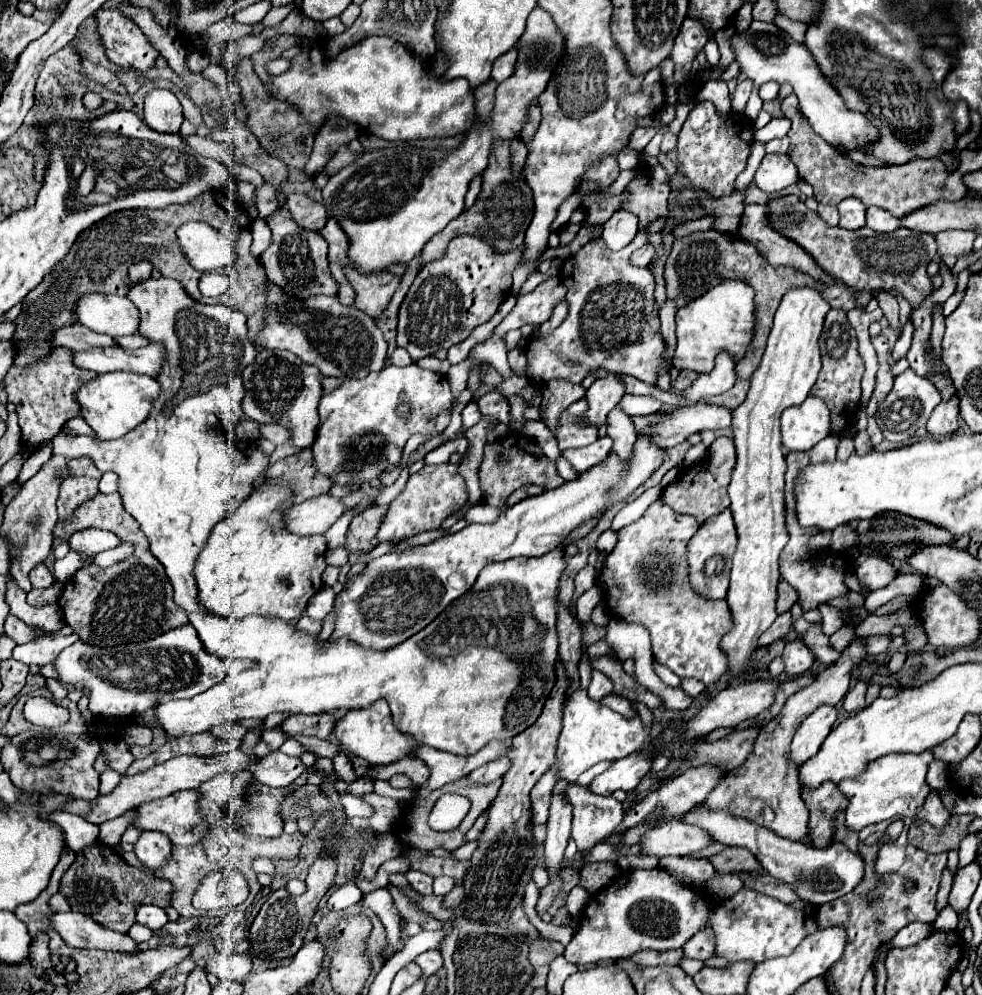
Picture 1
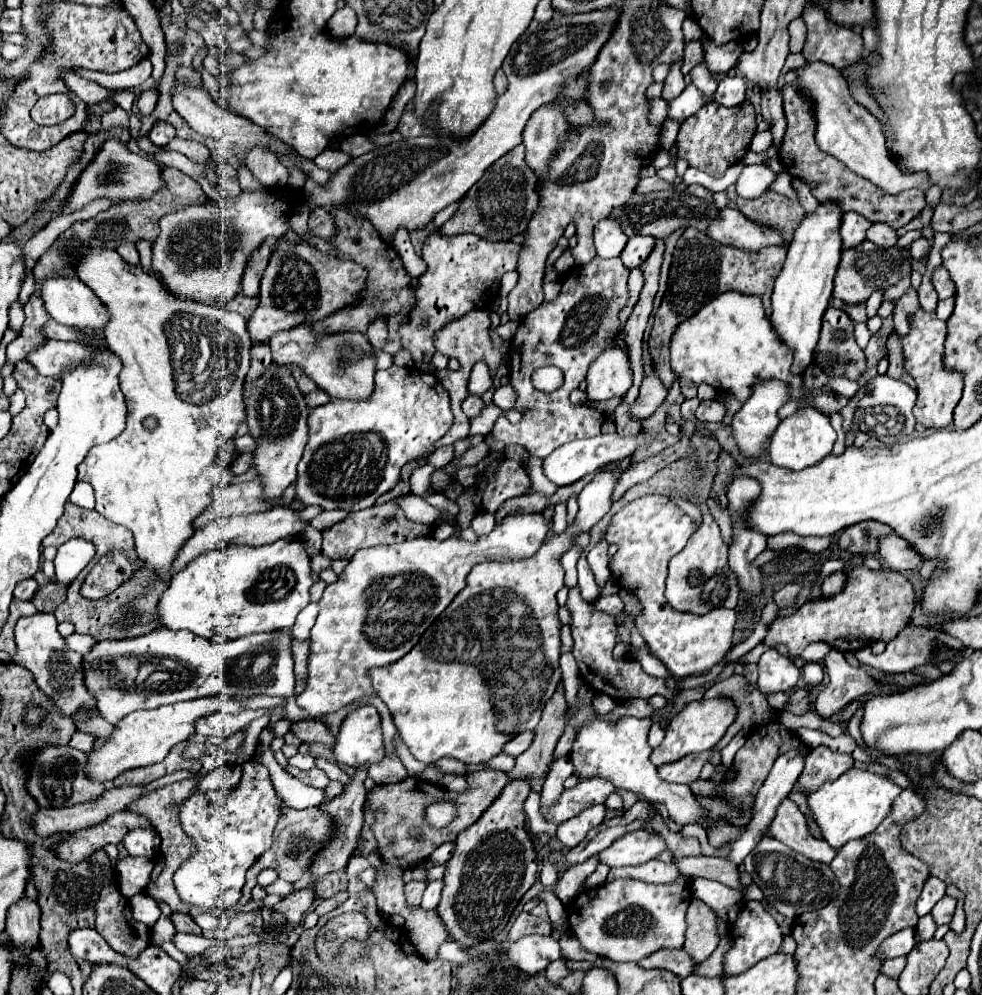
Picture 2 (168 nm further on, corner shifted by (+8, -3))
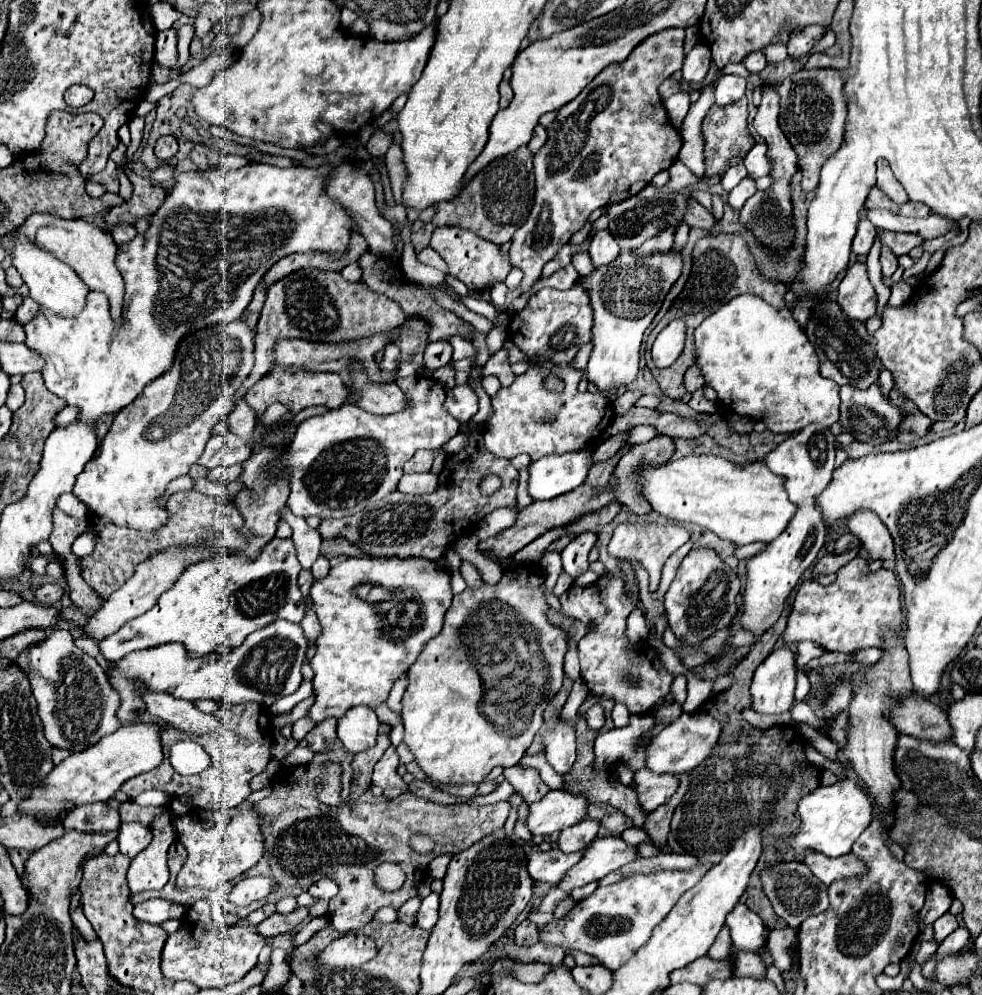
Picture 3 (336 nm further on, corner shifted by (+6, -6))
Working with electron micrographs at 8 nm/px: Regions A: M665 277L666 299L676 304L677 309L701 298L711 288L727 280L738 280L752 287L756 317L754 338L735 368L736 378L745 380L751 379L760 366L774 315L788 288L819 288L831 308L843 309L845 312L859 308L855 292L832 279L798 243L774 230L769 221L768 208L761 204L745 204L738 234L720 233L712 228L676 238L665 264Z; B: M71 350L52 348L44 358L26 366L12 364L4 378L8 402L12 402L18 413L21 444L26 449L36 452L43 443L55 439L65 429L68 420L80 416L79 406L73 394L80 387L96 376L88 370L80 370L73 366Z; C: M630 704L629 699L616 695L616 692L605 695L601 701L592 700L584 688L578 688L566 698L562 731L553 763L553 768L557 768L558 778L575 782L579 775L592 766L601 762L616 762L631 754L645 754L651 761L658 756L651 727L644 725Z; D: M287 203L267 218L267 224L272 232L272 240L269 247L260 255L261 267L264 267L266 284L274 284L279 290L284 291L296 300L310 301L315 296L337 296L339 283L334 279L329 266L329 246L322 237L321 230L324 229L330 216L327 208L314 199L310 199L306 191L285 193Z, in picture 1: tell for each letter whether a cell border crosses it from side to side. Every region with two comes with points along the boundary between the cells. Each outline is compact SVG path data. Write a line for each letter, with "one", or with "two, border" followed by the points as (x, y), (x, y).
A: two, border (738, 234), (745, 242), (749, 242), (773, 266), (794, 266), (825, 284), (836, 283)
B: one
C: two, border (599, 702), (615, 712), (624, 715), (636, 715)
D: two, border (285, 206), (290, 216), (300, 226), (320, 232)

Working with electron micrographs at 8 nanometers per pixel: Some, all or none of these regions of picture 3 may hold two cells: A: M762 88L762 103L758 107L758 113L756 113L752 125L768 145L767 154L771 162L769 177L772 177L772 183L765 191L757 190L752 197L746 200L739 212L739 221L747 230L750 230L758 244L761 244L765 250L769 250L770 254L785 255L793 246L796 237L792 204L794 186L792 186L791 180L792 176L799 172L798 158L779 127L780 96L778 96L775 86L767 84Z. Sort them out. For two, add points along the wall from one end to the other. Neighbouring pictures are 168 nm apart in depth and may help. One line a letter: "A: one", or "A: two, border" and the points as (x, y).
A: one

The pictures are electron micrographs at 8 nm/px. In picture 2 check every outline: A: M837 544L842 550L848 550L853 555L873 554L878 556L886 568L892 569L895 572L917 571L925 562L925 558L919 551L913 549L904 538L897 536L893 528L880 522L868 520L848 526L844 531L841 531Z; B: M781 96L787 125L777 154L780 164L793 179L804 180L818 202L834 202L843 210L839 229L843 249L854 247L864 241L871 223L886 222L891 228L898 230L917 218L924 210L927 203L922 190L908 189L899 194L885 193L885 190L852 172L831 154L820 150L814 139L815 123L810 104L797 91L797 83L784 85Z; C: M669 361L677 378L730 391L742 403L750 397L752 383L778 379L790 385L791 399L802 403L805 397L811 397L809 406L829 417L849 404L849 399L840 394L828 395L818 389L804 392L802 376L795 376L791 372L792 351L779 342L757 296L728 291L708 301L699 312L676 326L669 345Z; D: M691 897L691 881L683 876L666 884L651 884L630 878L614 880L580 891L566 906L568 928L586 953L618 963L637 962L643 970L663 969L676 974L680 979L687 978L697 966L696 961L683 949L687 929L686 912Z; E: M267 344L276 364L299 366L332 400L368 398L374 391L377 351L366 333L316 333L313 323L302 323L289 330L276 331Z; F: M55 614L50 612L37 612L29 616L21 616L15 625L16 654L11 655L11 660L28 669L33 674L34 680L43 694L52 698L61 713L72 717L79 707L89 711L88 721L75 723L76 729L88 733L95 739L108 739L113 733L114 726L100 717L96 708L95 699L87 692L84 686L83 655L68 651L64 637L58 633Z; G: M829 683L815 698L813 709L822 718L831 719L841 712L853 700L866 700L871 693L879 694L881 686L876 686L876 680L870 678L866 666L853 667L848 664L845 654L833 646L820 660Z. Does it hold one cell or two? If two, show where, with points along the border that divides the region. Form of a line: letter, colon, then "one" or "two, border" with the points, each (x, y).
A: two, border (895, 533), (885, 534), (879, 540), (878, 555)
B: two, border (843, 213), (850, 210), (856, 211), (864, 215), (871, 222)
C: one
D: two, border (682, 948), (657, 949), (637, 962)
E: one
F: one
G: one

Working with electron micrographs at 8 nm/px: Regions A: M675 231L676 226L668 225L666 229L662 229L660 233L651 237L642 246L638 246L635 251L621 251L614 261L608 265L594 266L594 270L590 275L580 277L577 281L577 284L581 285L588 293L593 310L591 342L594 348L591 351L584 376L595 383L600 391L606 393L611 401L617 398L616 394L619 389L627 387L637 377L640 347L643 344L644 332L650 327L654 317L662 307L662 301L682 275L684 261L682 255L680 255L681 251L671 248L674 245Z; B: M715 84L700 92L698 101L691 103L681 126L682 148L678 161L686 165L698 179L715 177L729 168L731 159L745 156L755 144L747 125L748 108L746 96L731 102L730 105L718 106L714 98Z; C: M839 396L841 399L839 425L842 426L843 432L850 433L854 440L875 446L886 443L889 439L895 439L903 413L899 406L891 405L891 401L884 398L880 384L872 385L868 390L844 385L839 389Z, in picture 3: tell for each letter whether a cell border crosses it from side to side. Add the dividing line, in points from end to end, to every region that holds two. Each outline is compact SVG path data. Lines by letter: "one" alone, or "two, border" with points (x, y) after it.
A: two, border (670, 247), (668, 250), (657, 251), (649, 255), (639, 255), (633, 251)
B: two, border (715, 104), (705, 113), (700, 123), (702, 141), (704, 143), (705, 177)
C: one

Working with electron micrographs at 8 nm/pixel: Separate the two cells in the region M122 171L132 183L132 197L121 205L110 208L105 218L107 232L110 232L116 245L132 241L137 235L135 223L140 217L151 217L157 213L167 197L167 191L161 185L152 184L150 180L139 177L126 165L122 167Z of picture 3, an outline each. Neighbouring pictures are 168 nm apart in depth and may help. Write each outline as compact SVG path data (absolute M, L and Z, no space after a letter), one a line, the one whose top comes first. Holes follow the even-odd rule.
M126 165L122 167L123 173L132 183L132 197L121 203L121 205L110 208L105 218L107 232L118 223L135 224L140 217L145 217L157 213L159 207L162 207L167 197L161 185L152 184L150 180L139 177L133 171L130 171Z
M118 223L112 227L109 231L113 241L116 245L124 245L129 241L132 241L137 235L137 229L135 229L135 224L131 223Z

